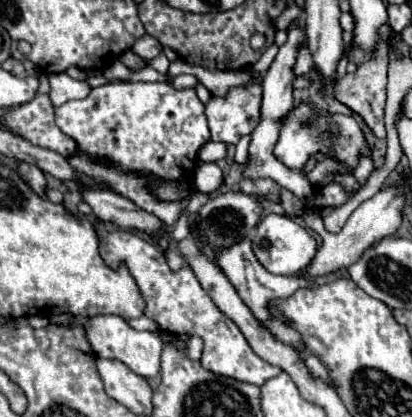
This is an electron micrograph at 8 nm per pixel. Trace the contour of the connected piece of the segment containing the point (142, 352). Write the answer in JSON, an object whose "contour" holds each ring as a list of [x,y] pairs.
{"contour":[[[93,315],[83,325],[87,341],[91,343],[91,349],[97,357],[117,359],[123,361],[133,373],[149,379],[159,373],[159,355],[163,349],[163,341],[157,333],[151,331],[135,331],[129,327],[129,323],[119,315]]]}

